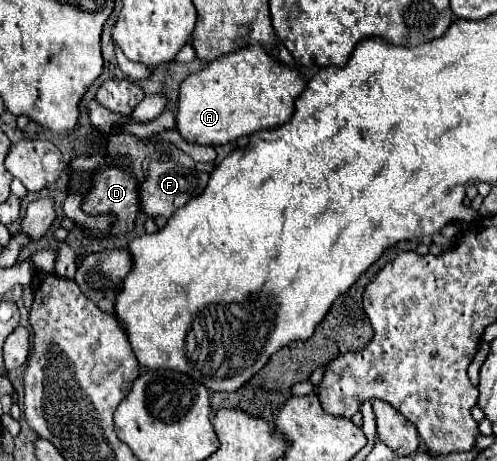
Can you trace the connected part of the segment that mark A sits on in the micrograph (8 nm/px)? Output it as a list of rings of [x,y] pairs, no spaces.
[[[247,46],[237,50],[235,54],[221,56],[219,60],[209,62],[203,70],[187,76],[179,88],[179,102],[177,102],[177,132],[189,142],[199,146],[219,146],[229,144],[241,136],[255,134],[259,130],[273,130],[279,124],[283,126],[295,110],[295,100],[303,94],[305,80],[297,70],[289,70],[281,66],[261,48],[261,46]]]

